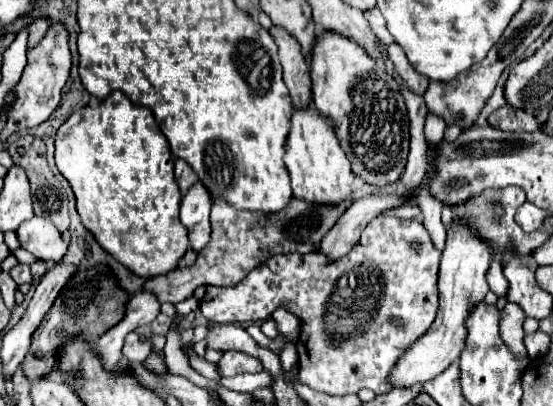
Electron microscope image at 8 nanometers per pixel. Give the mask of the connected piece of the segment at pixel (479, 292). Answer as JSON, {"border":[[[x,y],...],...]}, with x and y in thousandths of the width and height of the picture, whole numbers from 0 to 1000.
{"border":[[[823,532],[812,557],[801,631],[797,631],[790,783],[779,798],[779,808],[758,837],[750,837],[711,901],[703,921],[703,946],[711,956],[740,956],[740,951],[783,936],[819,887],[830,882],[841,847],[841,828],[844,828],[841,788],[848,778],[848,764],[852,754],[870,744],[884,714],[877,695],[877,670],[884,665],[888,645],[892,645],[888,606],[873,591],[873,581],[866,581],[866,571],[859,571],[859,562],[844,552],[841,532]]]}

